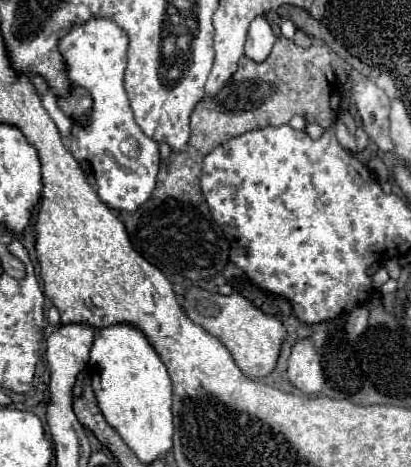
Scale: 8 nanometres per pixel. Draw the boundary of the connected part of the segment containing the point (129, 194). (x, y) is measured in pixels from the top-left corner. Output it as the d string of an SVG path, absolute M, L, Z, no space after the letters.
M90 18L84 24L76 24L70 28L66 36L60 38L58 50L66 64L66 76L70 86L84 88L92 96L92 108L84 116L84 122L72 120L70 130L70 152L76 160L88 160L92 164L92 172L98 186L98 198L112 210L136 212L152 194L158 176L160 152L158 142L148 138L134 120L134 112L130 108L126 90L124 90L124 70L128 64L128 34L110 18Z

